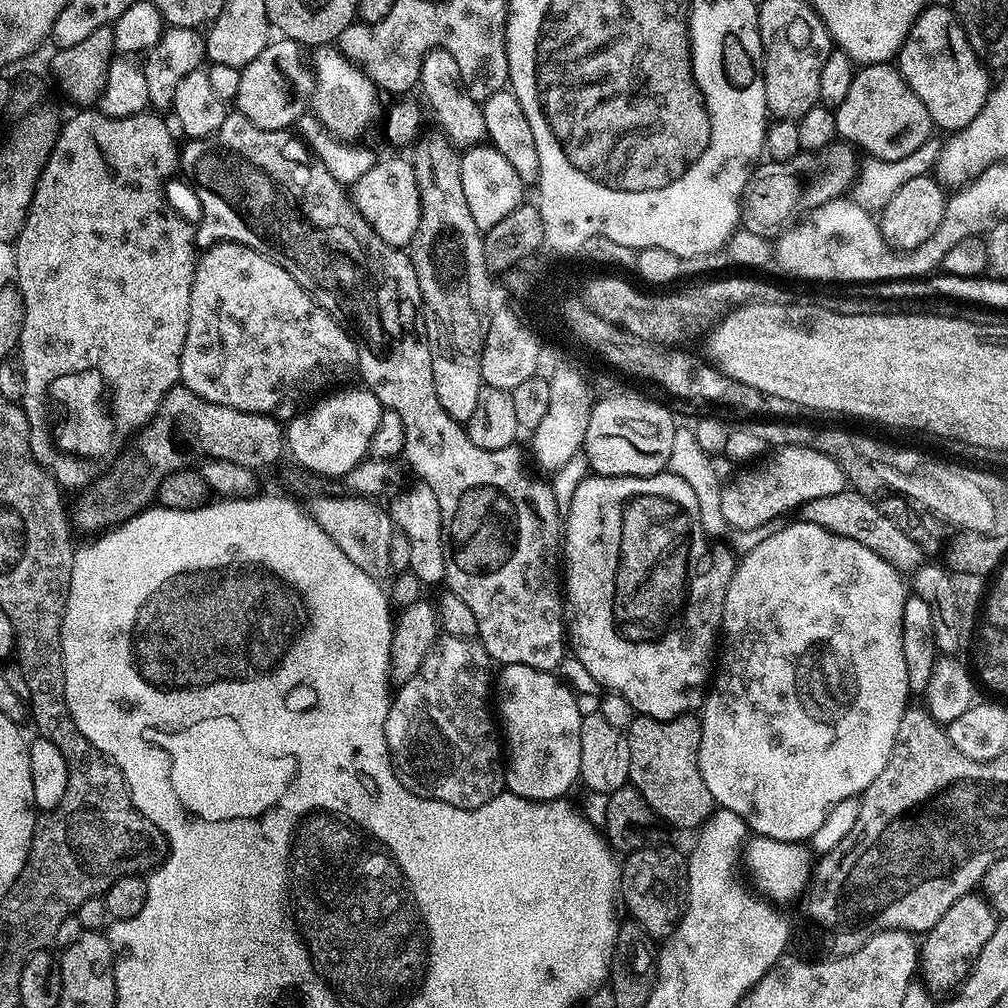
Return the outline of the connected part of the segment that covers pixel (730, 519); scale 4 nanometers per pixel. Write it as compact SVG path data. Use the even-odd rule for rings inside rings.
M797 444L781 445L773 449L756 465L741 469L739 472L741 473L738 476L722 486L721 497L725 525L736 530L758 528L790 510L799 509L807 501L838 494L845 491L848 486L843 470L832 458L810 447L798 447Z

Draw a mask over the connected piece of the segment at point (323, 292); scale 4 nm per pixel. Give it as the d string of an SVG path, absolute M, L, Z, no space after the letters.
M232 110L229 111L228 117L222 122L222 126L218 126L218 130L214 130L214 134L209 136L197 136L195 138L189 139L187 141L188 145L181 147L178 152L178 168L182 173L184 171L184 176L188 180L192 180L192 188L196 191L196 200L200 203L200 224L196 228L196 242L201 249L207 250L215 244L241 244L241 246L254 250L258 254L262 254L266 258L270 258L278 266L282 266L282 270L286 270L286 274L290 274L290 278L294 278L294 282L298 282L298 286L302 286L302 290L306 290L311 296L312 301L315 302L322 310L326 310L330 313L333 318L341 324L349 334L354 333L354 339L356 341L356 363L358 365L358 376L361 376L363 387L367 388L368 391L373 392L378 398L381 409L389 408L394 410L394 414L399 414L402 417L402 426L406 426L406 446L404 447L403 459L408 460L408 464L417 472L419 483L430 486L430 490L434 490L434 498L438 498L438 510L442 510L442 534L444 535L444 557L446 558L446 570L444 571L444 580L446 585L448 584L448 592L453 596L461 599L462 602L466 602L470 606L470 611L474 614L475 621L477 623L477 637L478 643L481 648L484 649L488 654L489 661L495 662L497 660L497 665L503 666L505 664L517 664L518 666L534 666L538 670L543 672L552 672L553 670L559 669L560 663L563 662L566 657L566 600L562 595L562 568L558 563L558 553L562 548L562 514L557 510L556 503L554 502L554 494L552 493L551 487L547 483L544 484L534 484L532 482L526 482L523 480L519 470L520 470L520 452L519 447L513 446L510 448L503 448L502 450L482 450L478 446L474 446L474 442L470 442L465 429L457 423L456 420L450 418L446 414L446 410L442 410L442 402L438 402L438 390L434 390L434 370L432 369L432 346L430 343L429 333L426 331L426 320L422 315L422 301L420 299L420 287L418 286L418 274L414 274L414 266L412 265L412 257L409 255L404 248L395 248L392 244L386 243L381 236L374 231L372 227L366 222L366 218L362 218L362 214L357 210L356 205L352 203L352 197L350 195L349 189L339 184L338 181L334 180L334 176L326 170L326 166L320 160L309 151L307 144L303 140L297 138L291 131L281 130L279 132L267 132L262 130L258 126L254 126L254 122L250 122L250 118L246 118L240 112Z

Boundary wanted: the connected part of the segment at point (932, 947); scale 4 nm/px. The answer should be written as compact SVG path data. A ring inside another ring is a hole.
M969 894L958 898L942 918L923 937L918 948L918 958L922 963L922 974L930 992L939 994L951 993L960 987L961 981L968 976L972 964L978 958L982 946L990 942L998 923L997 913L983 895ZM977 895L977 896L976 896Z

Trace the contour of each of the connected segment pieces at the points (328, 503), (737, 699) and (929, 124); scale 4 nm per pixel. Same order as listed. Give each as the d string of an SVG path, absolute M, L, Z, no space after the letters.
M320 498L315 501L316 512L314 519L326 534L358 566L358 570L366 570L370 578L384 582L389 579L392 567L390 566L390 538L394 531L391 515L379 508L379 503L371 502L366 498L343 498L344 500L328 500Z
M802 518L797 519L797 524L788 524L785 528L780 528L777 532L770 533L765 540L758 541L744 557L742 555L739 557L736 573L730 578L730 586L726 590L726 606L724 607L724 623L722 625L722 647L718 652L718 663L715 665L714 675L711 677L710 687L707 689L702 705L704 716L701 715L699 717L700 753L698 754L698 766L702 770L702 782L706 782L706 790L710 790L713 801L719 807L741 816L744 823L748 825L749 829L756 836L765 836L766 838L774 838L775 840L790 840L793 842L811 841L812 836L818 830L818 826L822 826L822 822L826 822L830 810L834 806L838 806L838 802L859 797L860 793L868 789L870 782L874 782L874 778L878 778L878 774L882 774L886 762L890 762L890 754L894 750L894 742L898 734L898 722L902 722L902 714L910 707L906 657L902 654L902 610L904 609L905 595L905 577L897 572L894 566L890 566L882 558L878 558L878 554L874 554L874 550L866 550L866 546L862 546L850 538L842 538L822 526L807 524Z
M891 63L863 65L854 82L850 82L846 98L835 105L834 111L837 137L877 160L905 158L934 135L934 125L926 106L922 106L922 98L910 90L899 67Z

